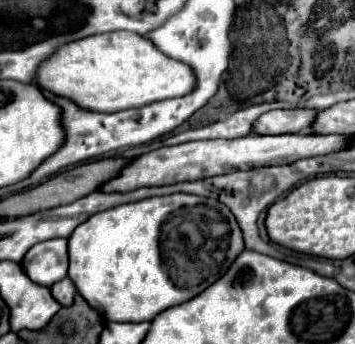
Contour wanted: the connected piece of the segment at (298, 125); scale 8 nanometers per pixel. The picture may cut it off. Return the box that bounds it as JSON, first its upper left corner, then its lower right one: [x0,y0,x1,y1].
[252,108,318,134]

